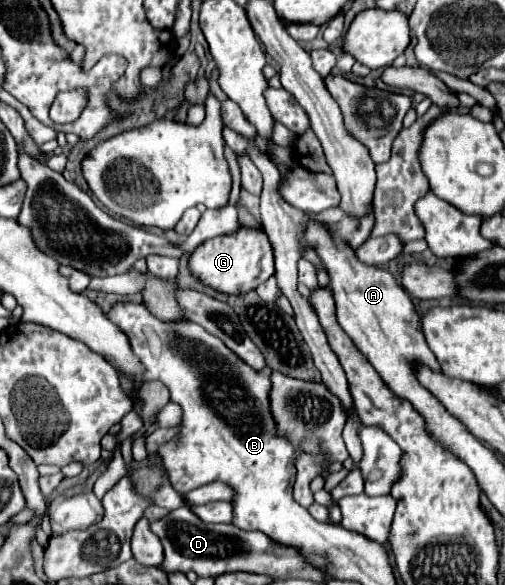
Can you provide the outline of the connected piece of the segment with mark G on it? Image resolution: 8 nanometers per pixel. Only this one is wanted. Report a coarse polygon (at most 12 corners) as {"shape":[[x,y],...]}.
{"shape":[[240,227],[190,253],[198,281],[226,295],[274,273],[266,233]]}

